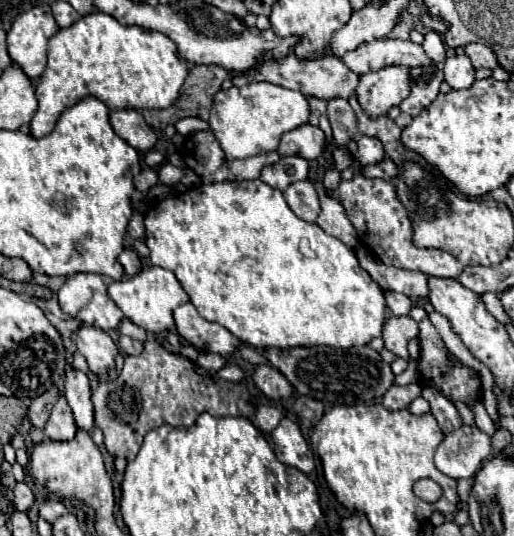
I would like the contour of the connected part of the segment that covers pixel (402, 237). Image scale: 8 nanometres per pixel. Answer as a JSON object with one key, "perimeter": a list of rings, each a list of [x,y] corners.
{"perimeter":[[[355,172],[351,180],[341,180],[335,190],[331,192],[327,190],[327,196],[343,204],[347,218],[357,230],[359,242],[365,244],[369,250],[373,250],[381,260],[385,260],[385,264],[393,264],[393,266],[409,268],[409,270],[421,270],[425,274],[441,276],[441,278],[455,278],[463,272],[461,262],[449,252],[435,250],[435,248],[417,248],[411,242],[413,226],[391,182],[379,180],[379,178],[365,178],[363,174]]]}

